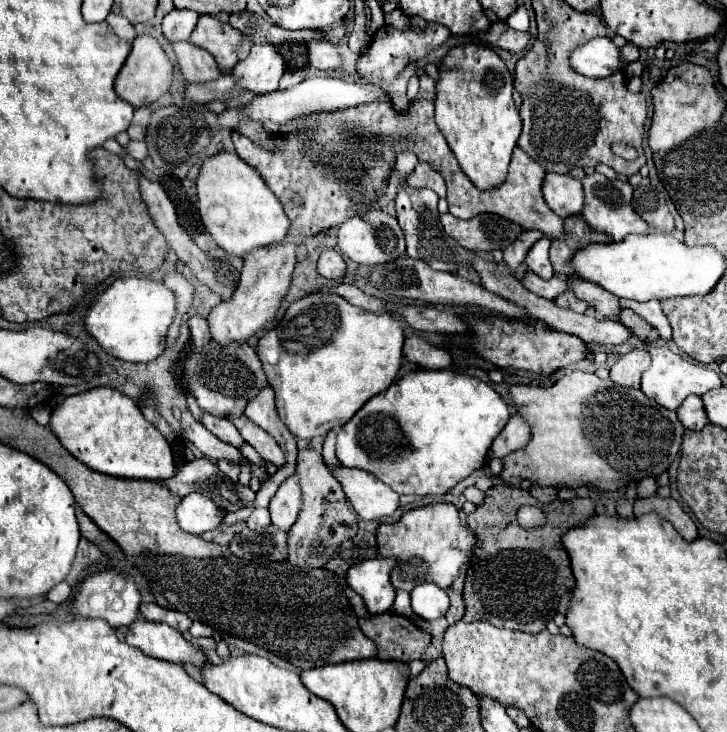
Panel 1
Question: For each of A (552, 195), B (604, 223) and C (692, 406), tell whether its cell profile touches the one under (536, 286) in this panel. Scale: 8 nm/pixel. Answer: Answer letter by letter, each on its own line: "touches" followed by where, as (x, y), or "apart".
A: apart
B: apart
C: apart

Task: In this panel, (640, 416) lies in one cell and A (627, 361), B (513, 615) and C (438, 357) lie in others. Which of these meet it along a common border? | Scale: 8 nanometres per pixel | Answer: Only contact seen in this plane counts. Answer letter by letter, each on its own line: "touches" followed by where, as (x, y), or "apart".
A: touches (623, 385)
B: touches (511, 484)
C: apart

